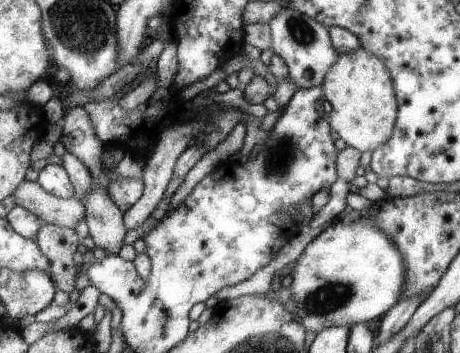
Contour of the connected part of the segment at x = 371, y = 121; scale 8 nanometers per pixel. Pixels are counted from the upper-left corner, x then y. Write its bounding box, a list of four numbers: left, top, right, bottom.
[320,47,398,153]

